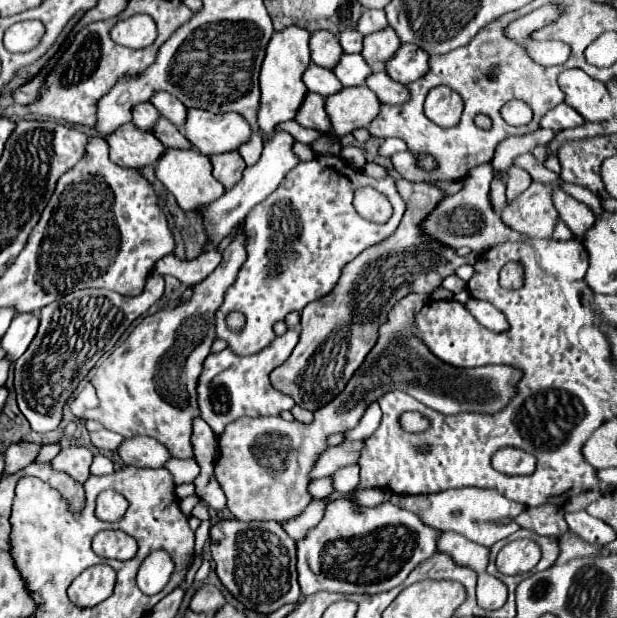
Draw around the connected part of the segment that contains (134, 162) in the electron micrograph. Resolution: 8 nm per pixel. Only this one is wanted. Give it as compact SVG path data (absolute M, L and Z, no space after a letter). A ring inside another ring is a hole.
M135 123L117 127L105 139L111 159L121 167L141 169L145 165L155 165L155 161L165 151L163 143L151 131L141 131Z

